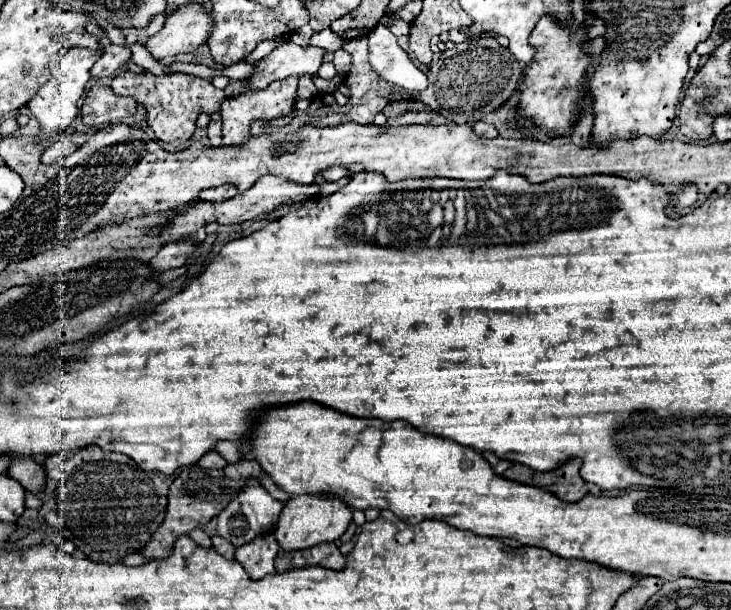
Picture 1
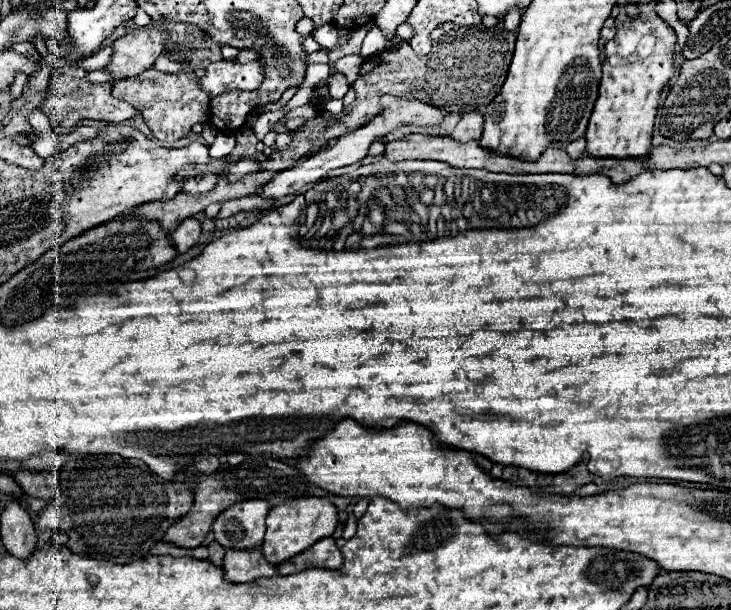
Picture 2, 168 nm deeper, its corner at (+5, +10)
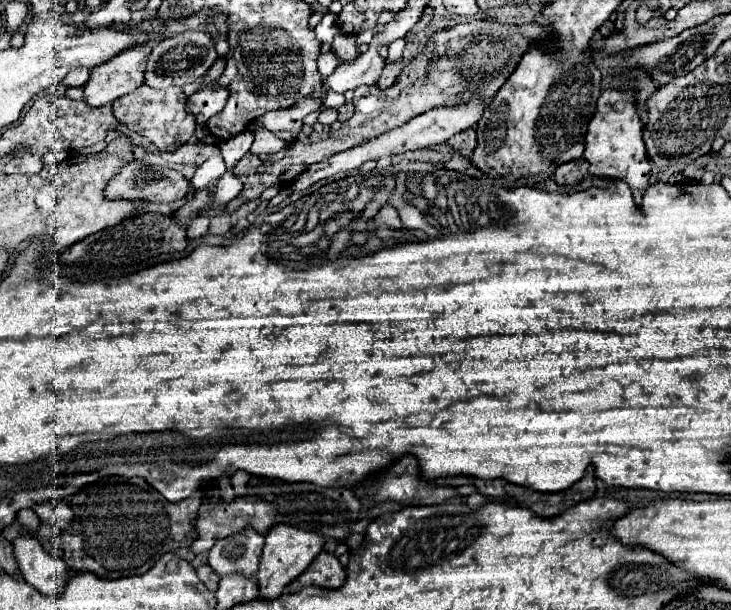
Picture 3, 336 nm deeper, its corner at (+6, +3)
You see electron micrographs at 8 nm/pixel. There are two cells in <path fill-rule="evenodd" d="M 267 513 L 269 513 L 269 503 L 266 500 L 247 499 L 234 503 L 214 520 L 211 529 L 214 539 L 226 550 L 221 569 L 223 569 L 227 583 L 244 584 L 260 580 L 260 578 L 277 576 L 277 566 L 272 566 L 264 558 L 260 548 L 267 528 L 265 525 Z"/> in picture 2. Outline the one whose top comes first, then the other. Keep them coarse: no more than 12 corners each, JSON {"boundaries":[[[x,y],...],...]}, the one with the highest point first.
{"boundaries":[[[236,502],[214,520],[227,549],[261,546],[269,503]],[[261,548],[227,549],[227,583],[251,583],[277,576]]]}

